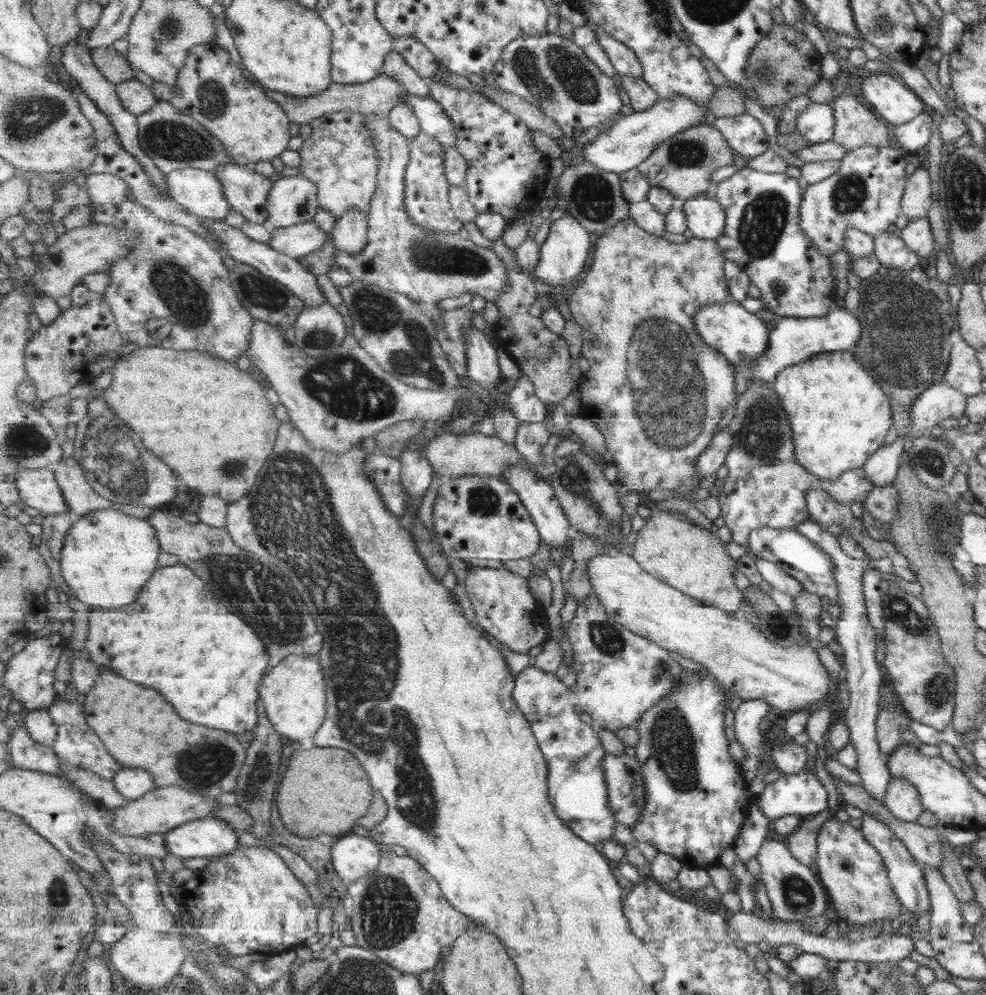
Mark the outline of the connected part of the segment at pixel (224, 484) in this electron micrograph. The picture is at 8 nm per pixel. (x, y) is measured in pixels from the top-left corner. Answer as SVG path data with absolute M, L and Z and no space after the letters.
M161 344L139 347L125 354L111 373L112 383L100 395L119 418L141 434L143 444L179 474L183 483L201 496L220 496L228 503L242 499L249 492L273 452L282 424L265 396L264 385L253 380L248 372L239 370L235 363L209 352L169 349Z

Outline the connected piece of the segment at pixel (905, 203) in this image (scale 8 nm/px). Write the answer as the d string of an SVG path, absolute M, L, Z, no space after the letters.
M919 164L913 173L906 178L904 191L900 198L900 213L904 214L907 220L921 218L929 213L929 205L932 203L931 186L929 174Z

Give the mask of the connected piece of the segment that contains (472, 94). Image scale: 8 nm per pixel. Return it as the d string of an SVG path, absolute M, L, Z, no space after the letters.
M426 79L426 83L430 86L430 98L441 104L459 133L456 148L470 165L465 187L478 212L501 214L510 221L525 218L527 214L531 215L535 206L545 198L546 182L550 180L551 172L550 160L546 154L537 149L530 126L513 113L507 112L505 108L499 107L499 104L495 104L495 101L489 100L479 91L470 91L432 79Z

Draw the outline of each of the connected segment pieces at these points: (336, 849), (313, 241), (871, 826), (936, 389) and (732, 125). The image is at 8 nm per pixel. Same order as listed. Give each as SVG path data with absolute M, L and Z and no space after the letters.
M349 834L333 840L332 845L334 867L347 882L375 872L382 863L381 848L372 838Z
M314 220L285 228L272 228L272 232L271 248L296 259L335 244L333 234L323 231Z
M863 813L861 818L860 831L867 844L870 844L877 854L881 857L881 863L887 871L887 878L889 884L900 902L904 910L904 914L907 917L919 917L925 914L929 909L928 892L922 877L921 868L913 861L913 857L906 849L906 846L889 830L885 823L877 820L873 815L869 813Z
M936 382L931 384L927 389L923 390L921 394L911 403L908 416L912 423L910 424L910 432L913 435L918 433L927 433L935 424L945 418L955 418L956 420L965 415L965 396L958 390L949 387L944 382Z
M746 113L738 116L715 117L709 120L719 130L726 144L741 158L753 159L768 148L761 124Z

